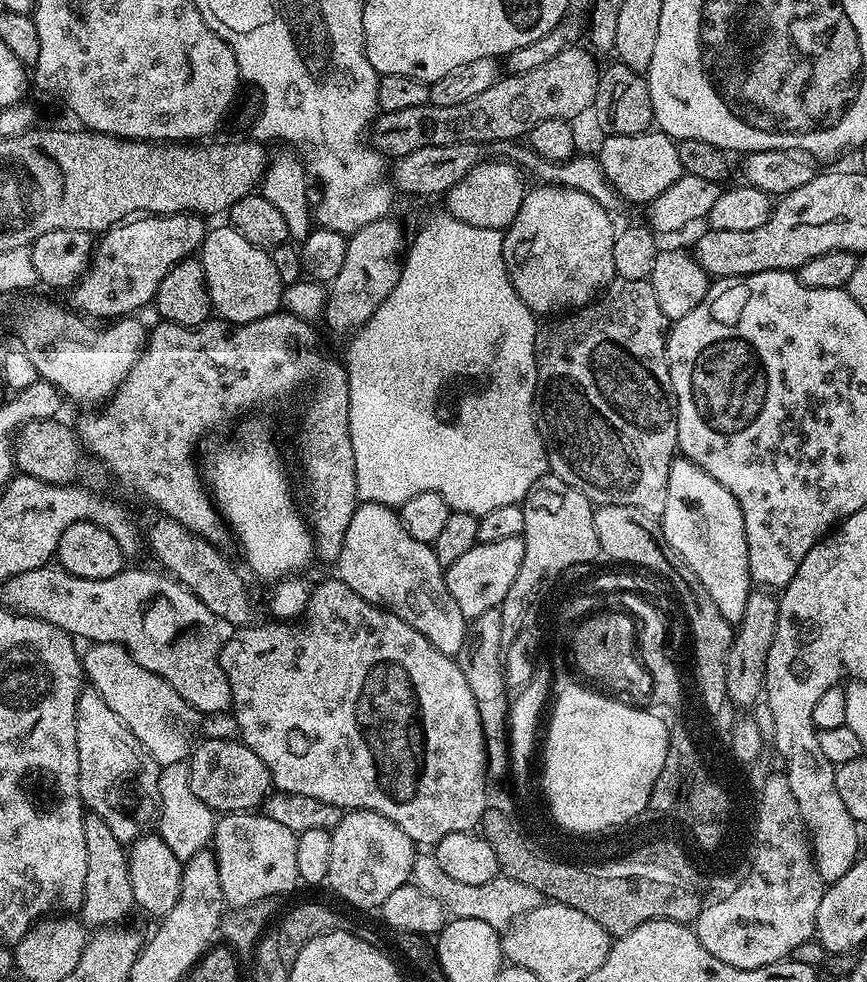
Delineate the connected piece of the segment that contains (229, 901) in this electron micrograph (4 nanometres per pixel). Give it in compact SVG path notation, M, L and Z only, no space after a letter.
M256 810L221 815L216 821L210 844L214 849L225 905L241 908L259 900L272 900L298 884L296 837L297 833L286 830L282 822L274 822L274 818Z

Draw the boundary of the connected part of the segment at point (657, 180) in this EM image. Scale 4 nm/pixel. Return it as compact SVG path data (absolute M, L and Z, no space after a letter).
M649 130L629 136L605 135L598 155L602 174L614 186L621 201L647 206L662 190L674 186L680 176L685 175L682 162L678 162L677 141L659 130Z

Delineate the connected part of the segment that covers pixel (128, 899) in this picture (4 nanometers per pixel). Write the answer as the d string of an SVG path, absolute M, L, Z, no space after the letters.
M93 812L84 817L86 834L86 890L78 916L89 929L97 930L124 922L134 912L132 891L130 890L130 870L126 845Z

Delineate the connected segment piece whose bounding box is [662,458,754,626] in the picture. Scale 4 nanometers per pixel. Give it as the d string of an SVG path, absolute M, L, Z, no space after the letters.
M683 458L673 459L670 466L670 478L666 486L666 510L662 517L662 527L664 530L664 542L670 545L675 555L681 556L684 564L706 586L706 594L710 594L710 599L718 610L722 610L722 618L726 622L736 626L743 617L746 610L748 595L754 589L752 575L748 569L748 543L746 542L746 526L742 522L742 510L730 494L706 470L702 470L694 462Z

